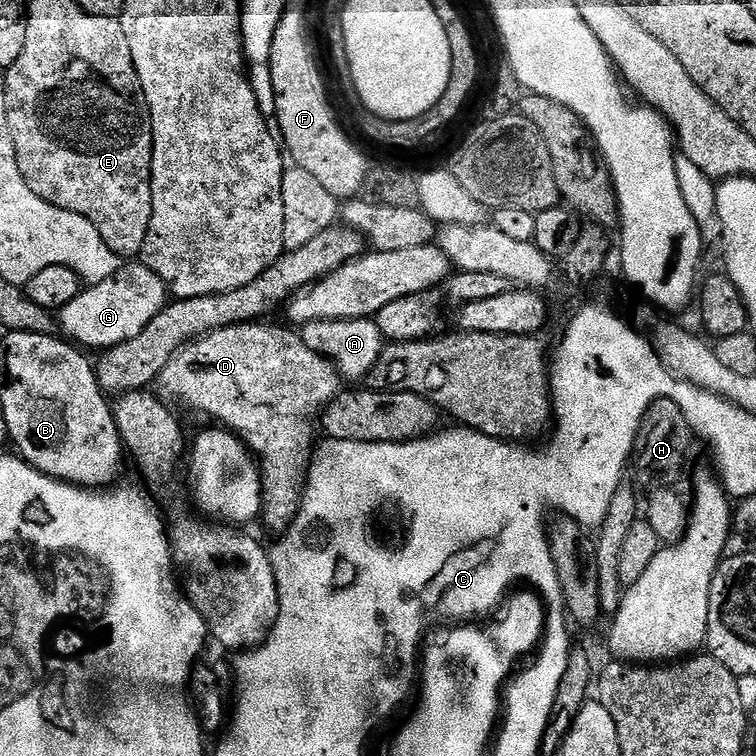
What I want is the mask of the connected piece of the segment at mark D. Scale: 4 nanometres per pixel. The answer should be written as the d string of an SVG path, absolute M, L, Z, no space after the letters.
M272 322L226 326L190 341L172 355L170 362L166 362L154 388L165 402L185 404L196 412L213 416L216 419L213 421L237 433L255 453L264 481L262 521L273 532L273 537L279 538L287 532L300 509L304 488L308 485L308 468L314 455L312 439L316 432L318 436L317 420L324 407L340 395L342 377L331 360L310 350L310 346L302 342L299 331L288 326L275 328L268 323Z

